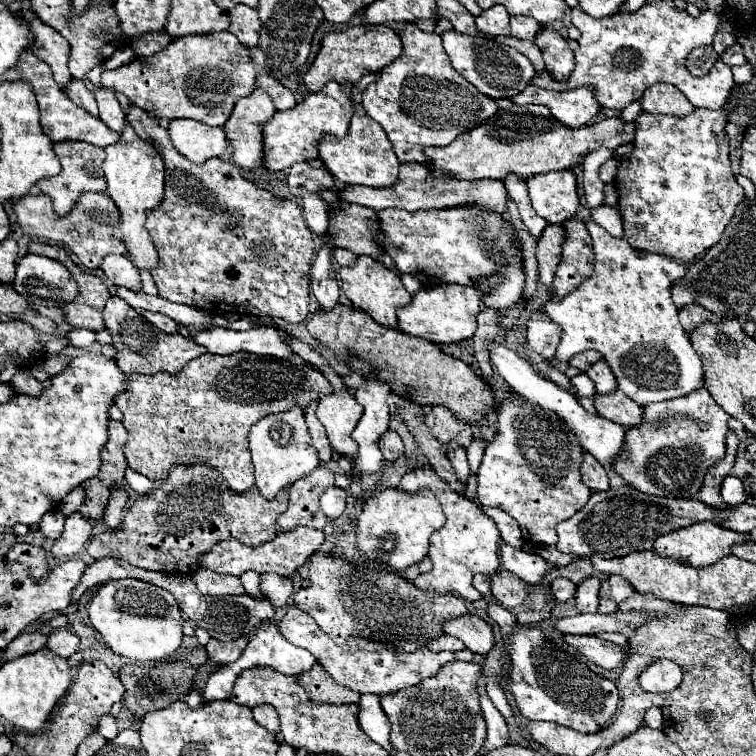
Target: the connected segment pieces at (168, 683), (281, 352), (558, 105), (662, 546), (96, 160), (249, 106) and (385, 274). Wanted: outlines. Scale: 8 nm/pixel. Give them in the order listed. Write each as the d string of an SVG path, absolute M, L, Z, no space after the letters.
M196 646L194 650L186 650L182 652L182 656L178 656L176 662L168 662L168 664L158 664L158 666L138 666L138 664L124 664L120 668L120 682L124 684L126 692L124 692L124 700L128 710L136 716L142 718L146 712L150 710L158 710L158 708L166 708L176 700L186 700L186 696L194 690L194 674L198 672L198 668L208 660L206 656L206 648L204 646Z
M210 328L196 332L192 340L204 346L210 354L248 352L274 358L292 354L290 346L282 340L282 334L276 328L252 328L244 332L236 332L230 328Z
M526 86L524 92L512 98L514 104L544 104L552 116L568 128L580 128L590 124L600 106L590 88L576 88L572 92L550 92L536 86Z
M696 522L656 538L654 550L658 554L684 560L690 566L710 566L730 554L734 544L744 540L744 534L716 526L714 522Z
M56 142L54 144L54 152L62 164L62 170L58 176L52 178L42 178L42 182L36 182L36 186L40 188L40 192L44 192L46 196L52 198L54 202L54 210L60 214L68 214L68 210L72 210L76 198L84 192L84 190L92 190L92 192L106 192L106 178L102 174L102 162L104 162L104 148L86 144L86 142Z
M256 88L252 94L248 94L246 98L240 98L236 104L234 104L234 110L228 118L228 122L224 124L224 130L226 130L226 136L230 140L230 144L234 146L234 164L240 168L240 170L262 170L262 156L264 156L264 148L262 148L262 126L274 116L276 108L272 104L272 98L262 90L262 88Z
M358 256L354 266L342 266L338 268L338 280L340 280L340 290L346 294L346 298L352 302L354 308L370 314L378 324L396 328L396 306L408 304L412 300L410 292L404 288L400 282L400 274L388 270L380 260L372 256Z

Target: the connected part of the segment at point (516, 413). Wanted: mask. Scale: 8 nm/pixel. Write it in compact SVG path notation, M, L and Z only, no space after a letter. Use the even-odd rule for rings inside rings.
M510 394L498 404L496 420L498 432L486 446L478 468L478 500L482 506L502 508L518 520L524 540L556 544L556 524L582 510L592 494L580 480L584 448L562 418L536 408L518 394Z

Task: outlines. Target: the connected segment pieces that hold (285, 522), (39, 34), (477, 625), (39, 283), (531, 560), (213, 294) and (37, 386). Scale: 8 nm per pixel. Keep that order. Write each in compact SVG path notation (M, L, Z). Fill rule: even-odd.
M318 466L304 478L300 478L296 484L290 486L290 504L288 504L288 516L286 512L278 518L278 530L294 528L294 526L312 526L322 530L328 522L324 512L320 510L320 496L322 492L334 486L334 472L326 466Z
M34 18L30 22L30 28L32 28L32 38L34 38L30 50L52 68L54 80L62 88L64 82L68 82L68 78L72 78L70 70L68 70L68 58L70 58L68 40L64 36L60 36L52 26L42 22L40 18Z
M464 614L464 616L458 616L458 618L444 622L442 630L450 636L460 638L468 650L482 654L482 656L488 654L490 648L494 646L492 626L474 614Z
M30 252L20 258L12 286L18 294L28 298L28 302L48 308L64 308L80 292L64 264Z
M508 544L500 546L500 566L510 570L512 574L516 574L518 578L522 578L528 584L540 584L540 578L544 578L544 574L554 568L538 554L528 554L528 552L516 550Z
M130 106L128 114L126 114L126 120L128 124L136 130L136 134L144 140L150 140L156 144L156 148L160 150L164 162L166 162L166 186L164 186L164 198L162 202L148 210L146 216L146 228L150 232L150 236L154 238L154 246L156 246L156 252L158 252L158 266L150 270L156 286L158 286L158 296L170 300L170 302L176 302L176 304L186 304L186 306L194 306L198 310L204 310L208 314L214 312L214 304L218 308L218 312L222 314L252 314L252 316L270 316L270 318L280 318L284 322L290 322L290 324L298 324L298 322L304 322L308 318L308 298L310 298L310 268L312 268L312 262L314 262L314 250L316 250L316 244L314 244L314 236L312 232L308 230L308 224L304 222L304 216L302 216L302 210L298 206L296 200L292 198L276 198L274 194L270 194L268 190L260 188L258 184L246 180L240 176L240 170L222 160L222 158L212 158L204 164L194 164L190 162L186 156L182 156L178 150L174 150L172 142L170 142L170 136L168 136L168 130L164 130L160 124L158 124L158 118L146 114L144 110L140 110L138 106Z
M20 368L14 374L10 386L16 386L18 394L28 394L28 396L40 396L42 394L42 384L36 378L32 378L32 374L26 368Z

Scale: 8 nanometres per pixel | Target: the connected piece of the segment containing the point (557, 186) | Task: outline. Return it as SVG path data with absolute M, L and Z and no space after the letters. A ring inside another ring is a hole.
M572 170L530 176L526 178L526 186L532 208L548 224L562 224L566 218L572 218L580 206Z

